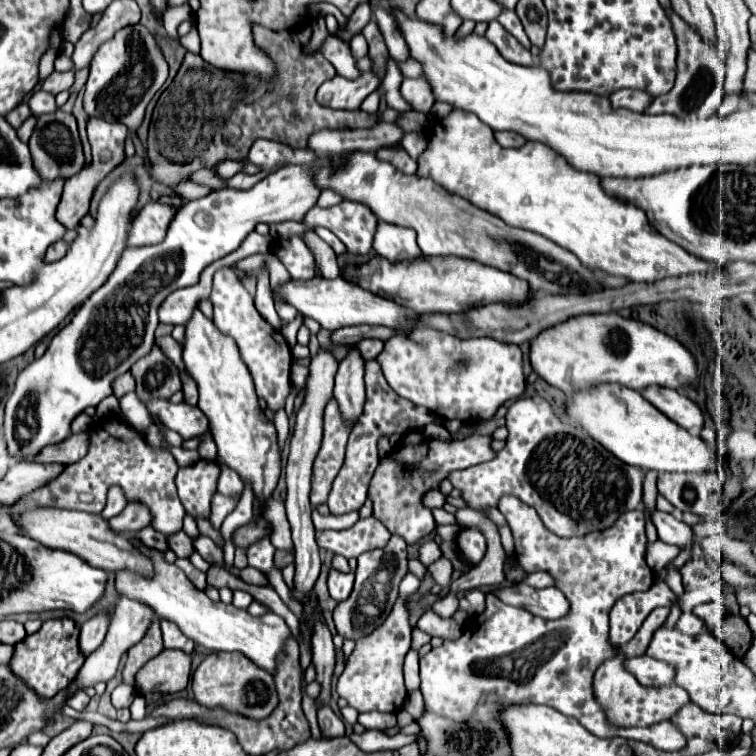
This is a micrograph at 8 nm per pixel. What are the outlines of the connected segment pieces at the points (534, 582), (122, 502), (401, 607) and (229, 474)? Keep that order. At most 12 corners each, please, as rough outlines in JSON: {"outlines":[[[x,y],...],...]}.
{"outlines":[[[532,572],[524,582],[534,588],[556,586],[552,574]],[[110,488],[102,518],[120,514],[126,506],[122,490]],[[400,582],[396,606],[364,636],[338,694],[358,712],[400,712],[402,662],[410,650],[408,598]],[[220,460],[218,492],[226,496],[242,494],[240,476],[222,466]]]}

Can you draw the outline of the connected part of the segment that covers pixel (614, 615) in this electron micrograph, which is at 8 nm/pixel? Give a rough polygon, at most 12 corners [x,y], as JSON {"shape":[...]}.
{"shape":[[665,582],[622,596],[610,610],[610,644],[630,642],[644,618],[676,596]]}

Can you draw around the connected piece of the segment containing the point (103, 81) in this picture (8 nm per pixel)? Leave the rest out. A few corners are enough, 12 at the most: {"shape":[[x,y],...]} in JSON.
{"shape":[[126,26],[96,50],[88,116],[136,130],[168,64]]}

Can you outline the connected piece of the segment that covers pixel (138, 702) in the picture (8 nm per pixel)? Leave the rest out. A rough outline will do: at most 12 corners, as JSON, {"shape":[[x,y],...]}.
{"shape":[[136,695],[129,710],[133,720],[147,714],[144,697]]}

